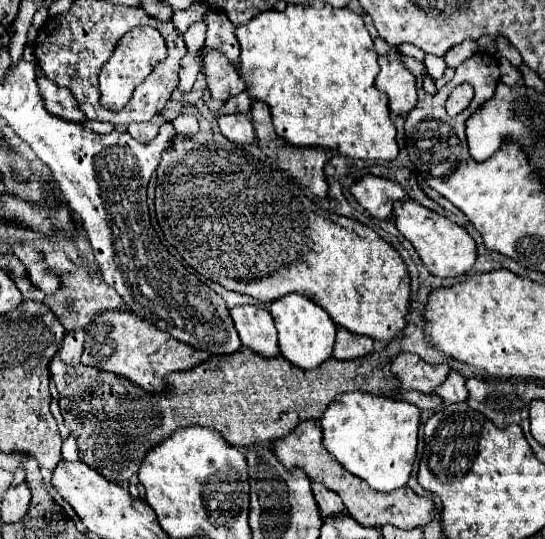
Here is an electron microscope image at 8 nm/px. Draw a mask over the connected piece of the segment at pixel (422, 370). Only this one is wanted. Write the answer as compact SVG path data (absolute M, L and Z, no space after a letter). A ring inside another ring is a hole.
M399 354L393 360L391 370L395 370L403 390L417 390L423 394L433 394L449 374L449 368L445 364L431 366L413 354Z

